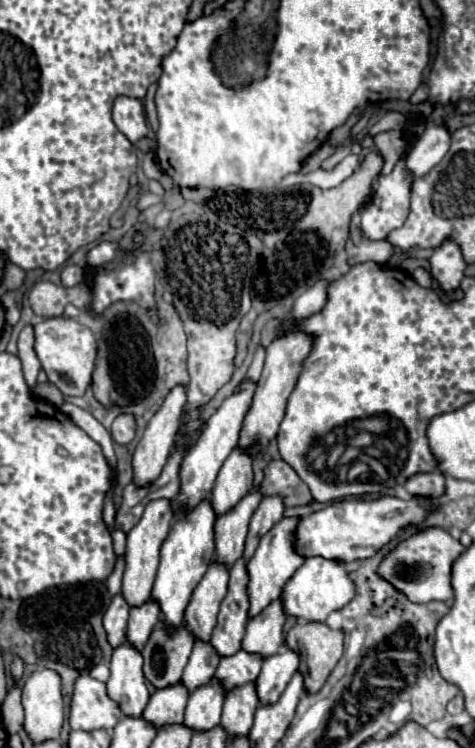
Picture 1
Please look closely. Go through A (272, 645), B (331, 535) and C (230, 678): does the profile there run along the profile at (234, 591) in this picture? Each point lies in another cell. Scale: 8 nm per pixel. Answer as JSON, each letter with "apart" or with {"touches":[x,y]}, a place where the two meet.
{"A":{"touches":[244,633]},"B":"apart","C":{"touches":[231,655]}}

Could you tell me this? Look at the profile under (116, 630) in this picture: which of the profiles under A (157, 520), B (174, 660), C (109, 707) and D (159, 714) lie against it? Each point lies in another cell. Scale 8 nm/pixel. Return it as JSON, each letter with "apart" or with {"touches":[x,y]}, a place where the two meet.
{"A":{"touches":[124,599]},"B":"apart","C":"apart","D":"apart"}

